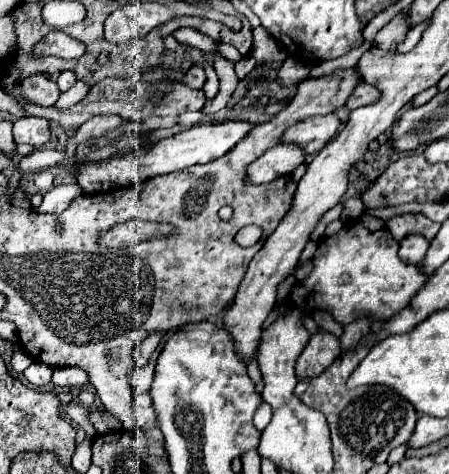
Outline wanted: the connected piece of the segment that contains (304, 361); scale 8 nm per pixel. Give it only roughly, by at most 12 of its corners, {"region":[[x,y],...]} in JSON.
{"region":[[327,331],[311,337],[295,363],[299,381],[321,375],[341,355]]}

